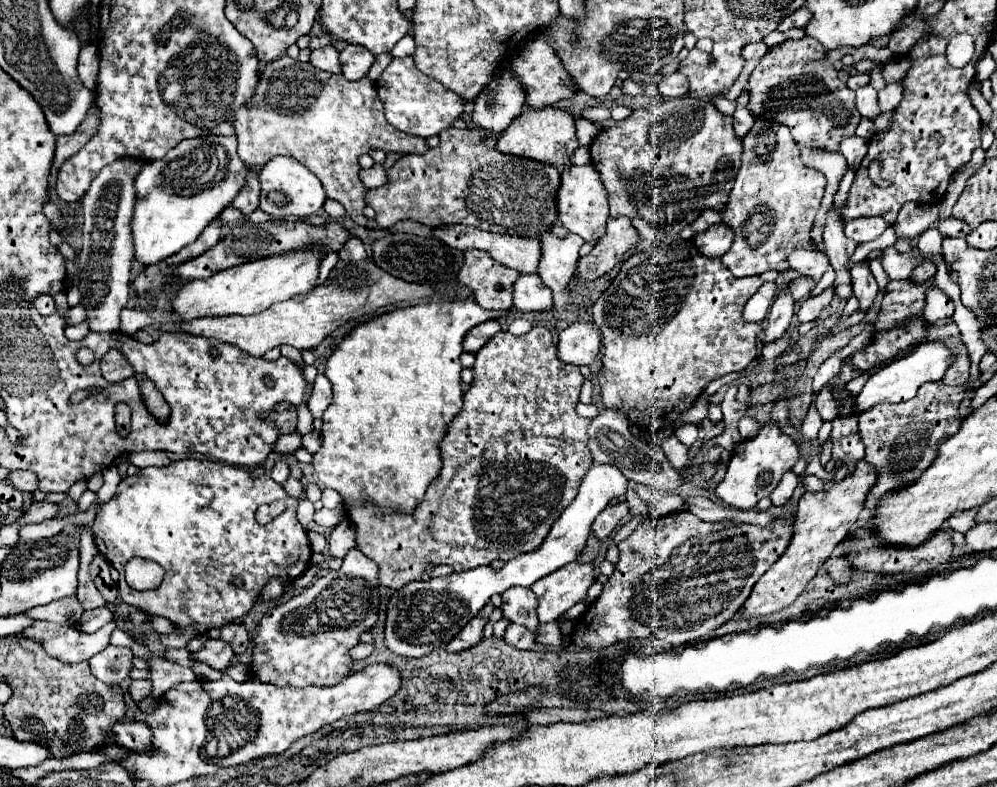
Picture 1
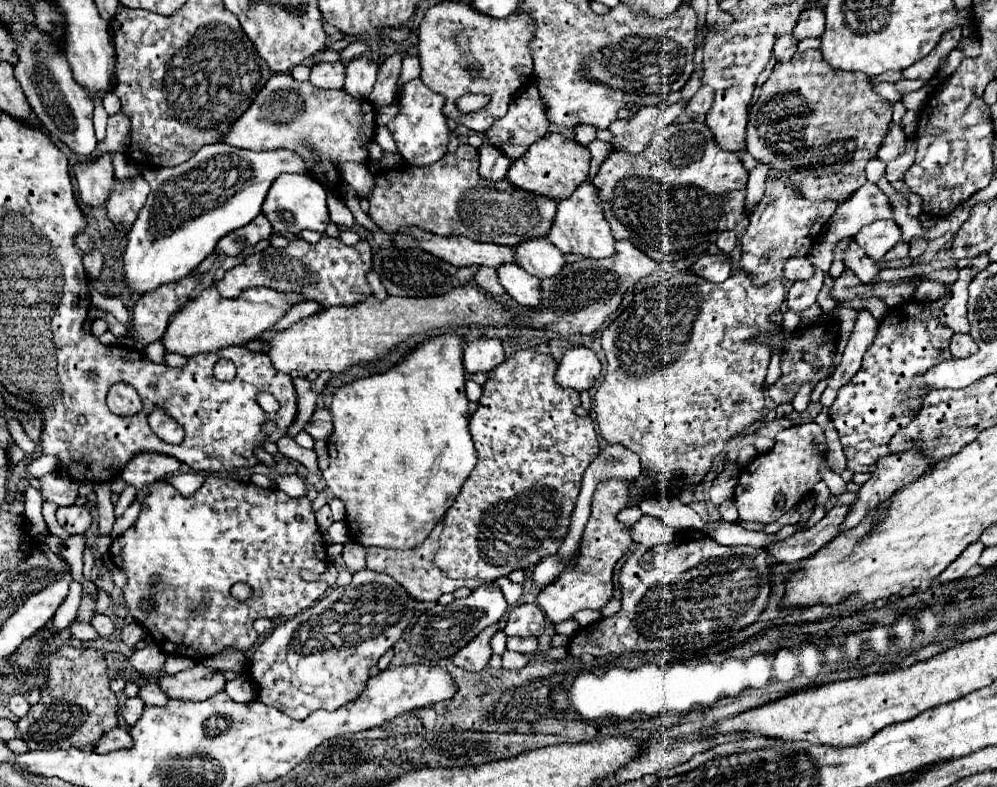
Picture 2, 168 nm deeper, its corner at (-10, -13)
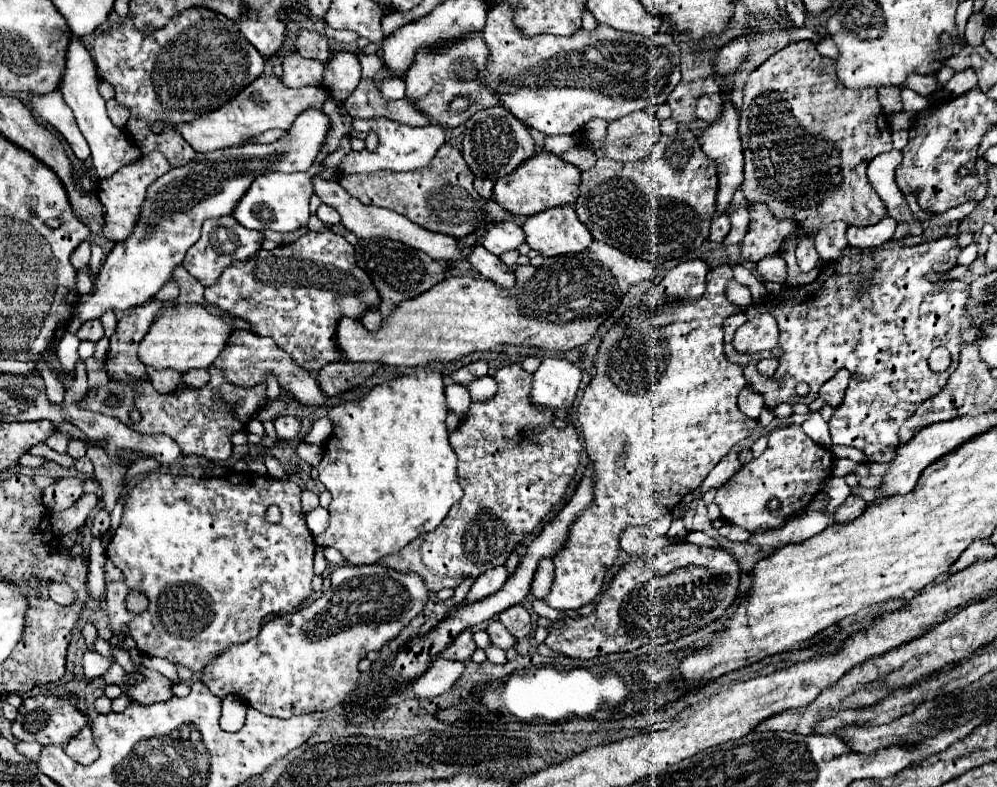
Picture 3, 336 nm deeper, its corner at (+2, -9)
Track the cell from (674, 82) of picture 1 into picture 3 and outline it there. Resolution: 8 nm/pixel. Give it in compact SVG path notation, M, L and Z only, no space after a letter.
M719 93L703 95L697 101L697 117L703 119L705 123L713 123L715 119L719 119L721 109L723 109L723 97Z

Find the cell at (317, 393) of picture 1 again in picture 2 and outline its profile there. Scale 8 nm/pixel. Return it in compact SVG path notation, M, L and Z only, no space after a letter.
M319 407L315 409L311 421L307 423L305 431L313 437L313 439L329 439L331 431L333 431L333 423L331 423L331 411L327 407Z

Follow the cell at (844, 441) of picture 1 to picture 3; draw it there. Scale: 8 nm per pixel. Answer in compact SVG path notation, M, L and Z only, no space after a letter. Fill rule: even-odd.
M943 235L939 239L929 239L921 245L903 245L901 241L889 241L883 247L877 247L871 251L859 251L853 247L845 247L841 259L835 263L825 263L819 277L803 287L793 289L785 295L767 295L757 305L743 307L739 313L731 315L723 323L725 331L725 355L733 363L739 363L743 367L743 375L747 381L747 387L751 387L755 393L763 395L765 407L775 409L779 403L813 403L817 399L819 387L831 379L839 369L847 369L851 373L849 387L845 391L845 401L835 409L829 429L833 445L845 445L861 449L871 461L877 463L889 463L895 457L895 447L899 447L899 427L905 419L913 415L913 411L927 399L935 397L945 385L949 375L959 365L959 351L961 345L977 343L979 331L975 331L975 323L971 323L971 315L967 313L965 305L969 301L969 283L950 280L947 282L931 283L927 281L927 273L937 271L939 275L945 275L957 265L957 257L961 253L961 247L955 237ZM869 281L869 289L859 295L859 287ZM759 313L769 313L775 317L779 325L779 345L769 351L771 357L779 359L779 369L773 379L763 379L755 375L755 365L759 359L753 355L737 353L731 345L735 331L751 321ZM935 347L947 347L951 353L951 367L945 373L933 373L927 365L927 359ZM797 383L809 383L811 393L807 397L799 397L795 393Z

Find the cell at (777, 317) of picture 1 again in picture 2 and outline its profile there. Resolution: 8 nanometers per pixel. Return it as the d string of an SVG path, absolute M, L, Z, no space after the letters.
M815 269L813 277L807 281L795 281L787 291L787 309L795 315L801 315L809 305L817 301L817 295L823 287L823 271Z

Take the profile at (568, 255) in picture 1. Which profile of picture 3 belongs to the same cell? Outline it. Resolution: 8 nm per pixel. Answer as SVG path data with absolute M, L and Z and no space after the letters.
M509 221L509 223L491 223L491 227L485 229L481 245L493 255L501 255L505 251L517 249L523 241L525 241L525 235L521 225L517 225L515 221Z

